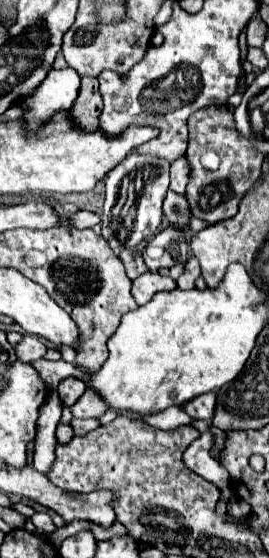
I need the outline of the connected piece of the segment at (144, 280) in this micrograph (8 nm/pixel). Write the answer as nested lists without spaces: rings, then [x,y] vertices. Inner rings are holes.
[[[146,272],[132,282],[132,296],[142,306],[160,290],[174,290],[176,282],[170,276],[160,276],[158,272]]]

